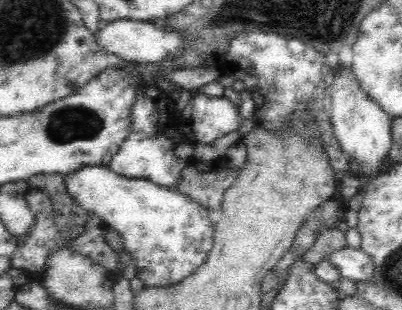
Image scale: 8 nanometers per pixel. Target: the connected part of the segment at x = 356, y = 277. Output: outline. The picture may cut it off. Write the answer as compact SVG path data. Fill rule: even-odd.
M346 247L340 251L332 252L329 255L329 262L335 265L344 278L351 279L355 284L367 284L375 279L375 263L369 255L366 255L361 248L354 249Z

